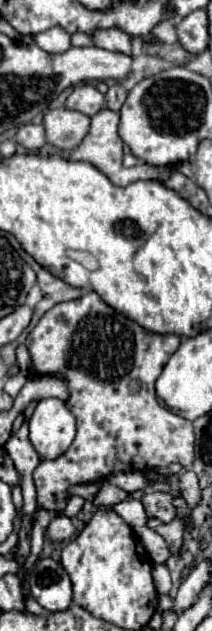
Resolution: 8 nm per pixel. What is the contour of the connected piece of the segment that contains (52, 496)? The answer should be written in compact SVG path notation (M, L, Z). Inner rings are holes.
M95 291L83 295L81 299L59 303L41 317L41 321L29 333L25 345L39 373L65 373L71 391L67 407L77 419L77 435L71 447L59 459L49 463L41 461L33 471L33 481L37 487L37 511L45 509L61 513L69 503L69 489L73 485L99 481L117 471L145 471L153 467L167 467L171 463L181 463L183 467L193 465L193 423L159 405L155 397L155 381L169 357L177 351L179 343L179 335L151 333L129 317L117 313Z

